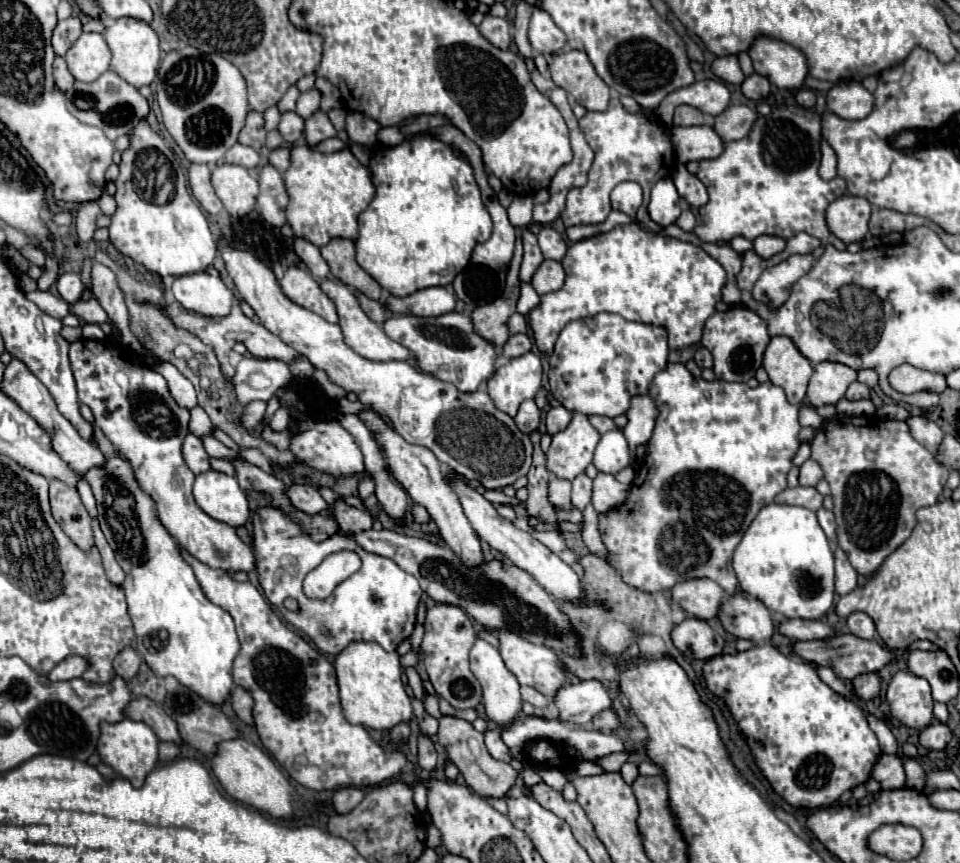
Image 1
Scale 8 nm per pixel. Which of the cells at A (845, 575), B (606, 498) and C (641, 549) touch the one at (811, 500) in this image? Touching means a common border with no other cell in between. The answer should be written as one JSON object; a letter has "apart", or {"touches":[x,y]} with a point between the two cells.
{"A":"apart","B":"apart","C":{"touches":[778,493]}}

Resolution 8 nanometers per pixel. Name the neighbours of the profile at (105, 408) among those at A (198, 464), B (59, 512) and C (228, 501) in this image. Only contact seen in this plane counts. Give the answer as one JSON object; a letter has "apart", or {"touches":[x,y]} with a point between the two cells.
{"A":{"touches":[183,456]},"B":"apart","C":{"touches":[204,511]}}

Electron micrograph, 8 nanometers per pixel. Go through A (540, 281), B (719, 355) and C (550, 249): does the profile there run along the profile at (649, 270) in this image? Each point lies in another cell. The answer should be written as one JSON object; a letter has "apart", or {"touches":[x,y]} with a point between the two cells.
{"A":{"touches":[563,282]},"B":{"touches":[703,327]},"C":{"touches":[565,253]}}

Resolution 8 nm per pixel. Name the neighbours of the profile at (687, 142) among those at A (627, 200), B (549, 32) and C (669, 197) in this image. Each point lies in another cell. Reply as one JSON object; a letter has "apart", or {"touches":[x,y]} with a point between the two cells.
{"A":"apart","B":"apart","C":"apart"}

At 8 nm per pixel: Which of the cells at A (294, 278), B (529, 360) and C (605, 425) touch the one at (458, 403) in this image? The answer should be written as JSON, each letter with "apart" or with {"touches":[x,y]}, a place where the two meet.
{"A":{"touches":[301,305]},"B":{"touches":[495,405]},"C":"apart"}

